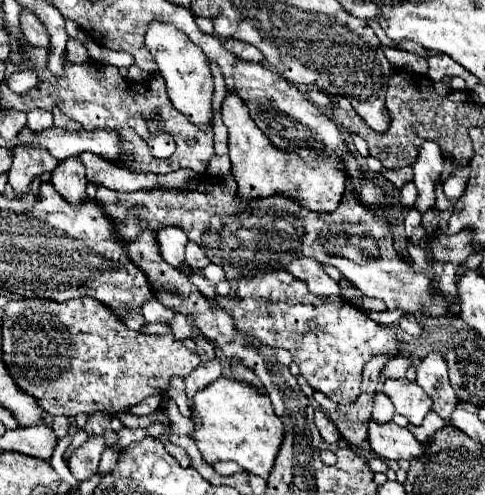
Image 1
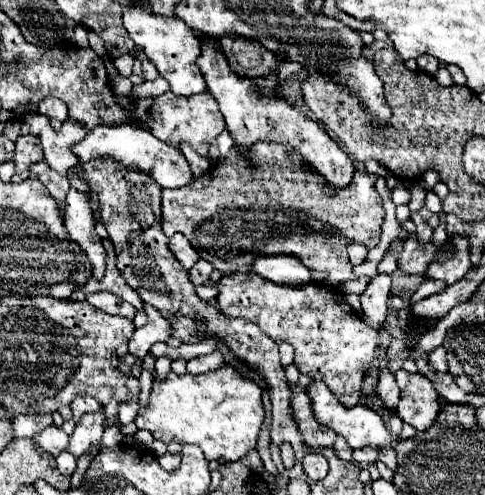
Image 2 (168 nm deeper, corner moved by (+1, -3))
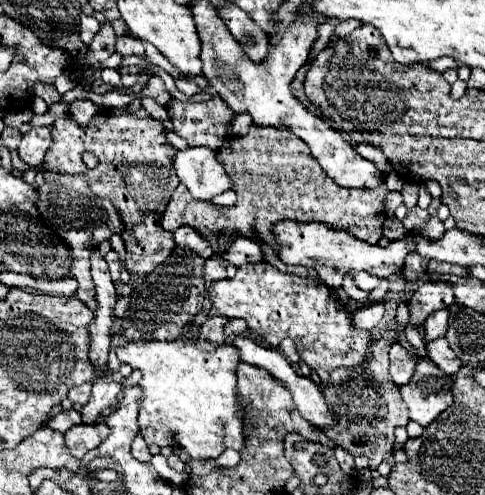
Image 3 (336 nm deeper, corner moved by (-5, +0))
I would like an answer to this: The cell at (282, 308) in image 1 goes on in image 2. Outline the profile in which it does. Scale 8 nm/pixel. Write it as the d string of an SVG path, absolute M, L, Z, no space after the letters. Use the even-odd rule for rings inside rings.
M234 271L230 275L222 275L222 279L216 283L216 289L218 289L218 297L216 297L218 307L226 317L242 317L246 321L252 321L272 341L290 343L296 351L294 363L298 365L300 373L326 383L326 387L338 397L342 405L346 407L358 405L362 397L362 375L366 373L368 365L376 359L376 351L380 347L380 335L354 313L342 291L332 289L326 283L304 283L300 287L284 287L272 281L264 281L260 275L254 275L252 271Z

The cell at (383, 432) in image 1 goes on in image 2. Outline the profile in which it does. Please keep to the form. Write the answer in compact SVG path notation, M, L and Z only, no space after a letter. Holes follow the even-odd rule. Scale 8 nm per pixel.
M312 381L308 387L306 387L306 393L310 397L310 403L312 403L312 413L314 413L314 419L320 423L320 425L326 425L328 429L336 431L338 435L342 435L348 445L352 449L360 449L360 447L378 447L378 449L384 449L384 447L392 447L392 433L386 429L382 417L366 407L366 405L356 405L356 407L344 407L338 403L336 395L322 383L322 381Z

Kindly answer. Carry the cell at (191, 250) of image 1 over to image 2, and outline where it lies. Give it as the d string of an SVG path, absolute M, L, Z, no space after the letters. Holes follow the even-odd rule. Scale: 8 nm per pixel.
M200 259L200 261L188 271L188 277L190 277L190 281L192 281L194 285L204 285L204 283L210 281L212 271L214 271L214 267L212 267L208 261Z

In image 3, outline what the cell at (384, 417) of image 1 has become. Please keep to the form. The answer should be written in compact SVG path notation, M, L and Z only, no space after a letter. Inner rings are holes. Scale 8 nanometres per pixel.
M394 342L390 348L390 376L394 384L396 386L408 384L408 380L414 374L414 366L416 366L416 358L408 350L404 350L398 342Z

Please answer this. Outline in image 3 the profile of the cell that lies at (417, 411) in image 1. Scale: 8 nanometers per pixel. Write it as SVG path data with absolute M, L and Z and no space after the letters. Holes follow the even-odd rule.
M418 362L412 380L400 388L400 394L410 410L410 420L420 426L428 426L442 410L446 410L452 404L452 382L452 376L444 374L432 362Z

